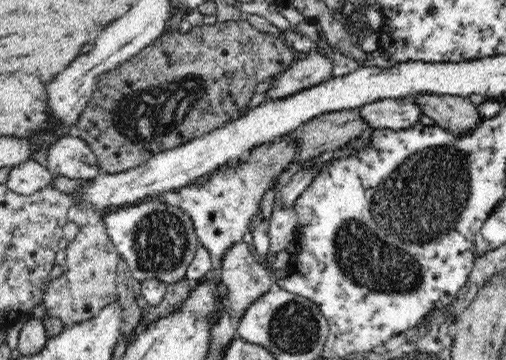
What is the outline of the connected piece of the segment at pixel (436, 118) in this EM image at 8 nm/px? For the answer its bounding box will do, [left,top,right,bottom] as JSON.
[407,94,483,134]

